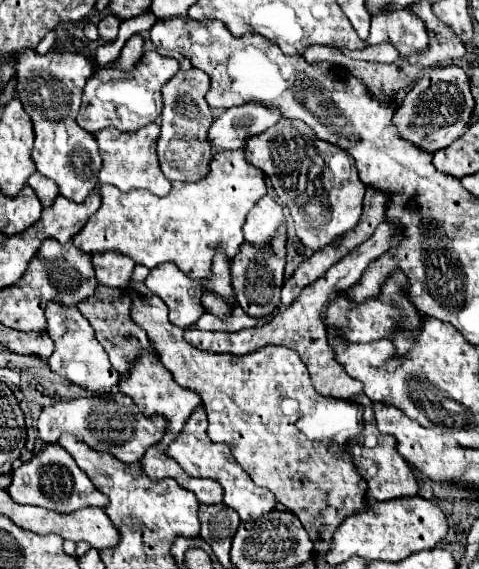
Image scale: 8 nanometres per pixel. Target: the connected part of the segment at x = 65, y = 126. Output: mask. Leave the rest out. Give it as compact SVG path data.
M28 49L28 53L20 53L16 59L18 99L30 115L36 133L32 159L38 171L58 185L60 195L76 203L84 201L98 185L96 175L102 165L96 139L76 123L76 113L82 103L82 89L90 77L92 65L88 65L80 53L48 51L46 55L38 55Z

